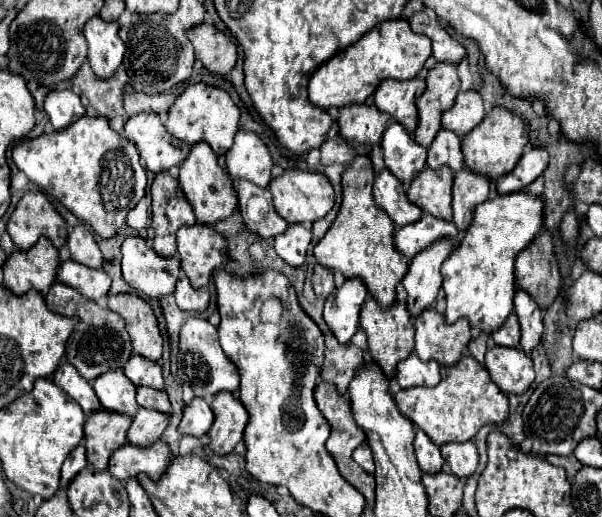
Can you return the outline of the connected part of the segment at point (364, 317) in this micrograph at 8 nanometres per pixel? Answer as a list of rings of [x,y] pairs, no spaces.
[[[369,296],[361,308],[361,328],[365,328],[367,332],[367,342],[369,342],[369,354],[371,358],[381,366],[381,370],[387,374],[387,376],[393,376],[395,372],[395,366],[405,360],[413,348],[415,348],[415,326],[411,322],[411,314],[409,314],[409,308],[407,308],[407,302],[395,302],[393,306],[389,308],[383,308],[375,302],[373,296]]]

